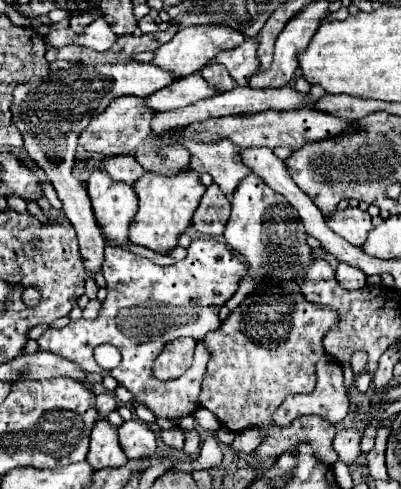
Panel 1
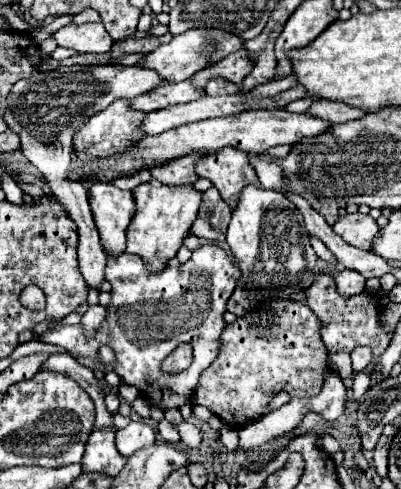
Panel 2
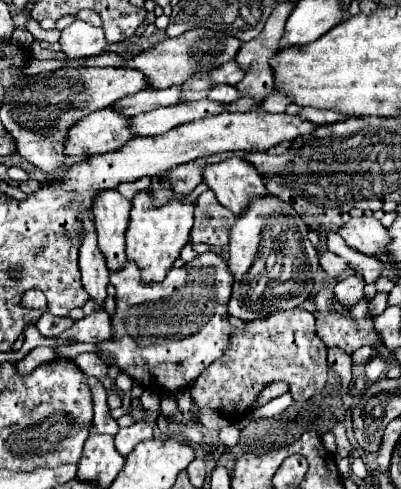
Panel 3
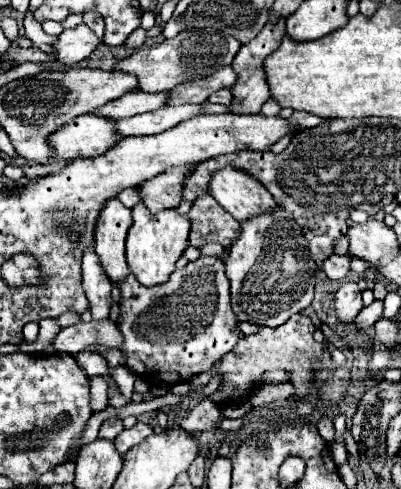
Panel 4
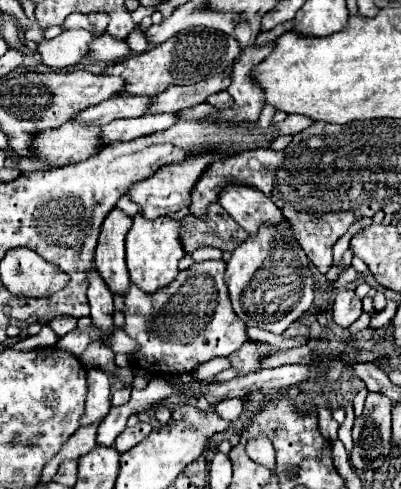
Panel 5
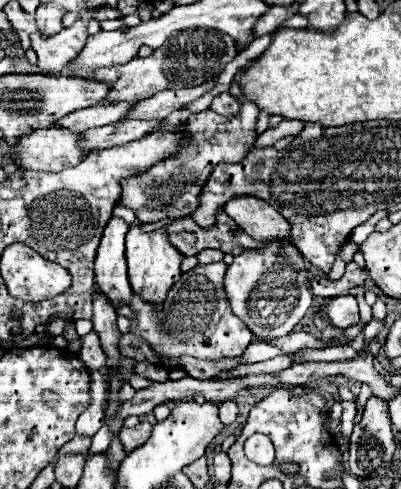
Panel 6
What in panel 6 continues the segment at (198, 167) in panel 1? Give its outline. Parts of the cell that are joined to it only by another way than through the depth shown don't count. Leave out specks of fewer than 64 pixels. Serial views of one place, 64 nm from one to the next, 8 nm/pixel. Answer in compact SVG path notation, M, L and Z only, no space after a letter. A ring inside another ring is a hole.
M238 196L226 204L226 214L254 240L292 240L288 220L264 200L254 196Z

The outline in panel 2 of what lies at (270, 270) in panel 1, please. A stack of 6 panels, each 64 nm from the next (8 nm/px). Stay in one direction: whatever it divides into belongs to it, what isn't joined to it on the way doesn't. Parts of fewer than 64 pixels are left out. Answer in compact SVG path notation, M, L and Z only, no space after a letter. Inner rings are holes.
M246 186L238 206L232 212L226 242L236 260L236 266L240 268L240 280L226 306L234 316L244 316L246 312L254 310L262 290L310 288L318 256L310 246L310 238L300 212L280 192Z

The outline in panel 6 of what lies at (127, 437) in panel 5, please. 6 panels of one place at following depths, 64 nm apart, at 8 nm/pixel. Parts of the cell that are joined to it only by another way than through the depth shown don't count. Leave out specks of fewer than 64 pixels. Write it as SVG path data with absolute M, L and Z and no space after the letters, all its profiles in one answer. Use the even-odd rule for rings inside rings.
M144 420L134 428L122 428L120 430L120 440L124 444L124 450L132 452L132 450L140 448L150 438L150 434L152 434L152 424L148 420Z

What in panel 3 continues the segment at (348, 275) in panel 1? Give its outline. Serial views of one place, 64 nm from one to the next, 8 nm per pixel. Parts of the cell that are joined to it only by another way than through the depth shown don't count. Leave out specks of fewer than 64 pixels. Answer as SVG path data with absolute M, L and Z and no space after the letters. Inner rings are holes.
M350 274L348 278L336 284L334 296L336 300L340 300L342 308L352 308L352 304L356 304L356 300L362 298L362 290L364 290L364 282L356 274Z

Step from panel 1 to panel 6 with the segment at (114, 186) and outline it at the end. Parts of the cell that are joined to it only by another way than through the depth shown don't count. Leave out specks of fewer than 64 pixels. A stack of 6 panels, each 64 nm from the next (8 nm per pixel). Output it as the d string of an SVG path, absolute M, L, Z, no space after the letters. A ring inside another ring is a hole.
M110 218L104 228L96 262L94 262L94 282L108 296L108 302L114 308L126 306L132 298L132 288L126 274L126 258L124 258L124 236L128 232L128 224L120 218Z

